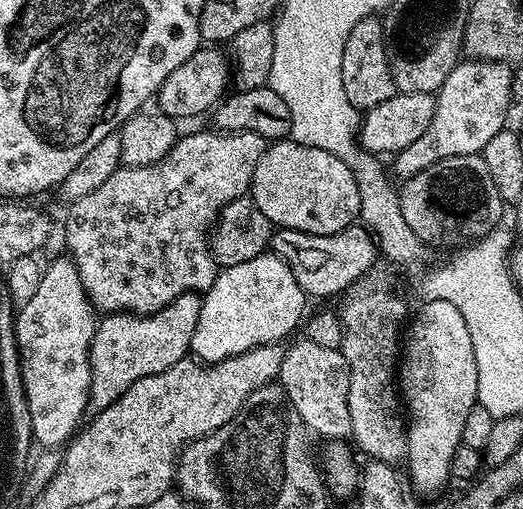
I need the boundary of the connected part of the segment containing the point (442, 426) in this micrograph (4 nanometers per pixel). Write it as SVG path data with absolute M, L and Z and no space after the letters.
M427 299L425 303L426 305L415 316L413 313L405 329L404 343L400 348L400 367L397 369L396 376L400 381L400 396L408 413L404 464L405 467L410 467L409 483L412 488L414 483L414 488L418 492L438 492L446 483L451 483L452 454L456 454L456 450L462 444L468 410L472 410L478 403L478 383L476 382L476 354L472 350L472 334L468 334L468 326L460 310L456 310L452 302L443 300Z

